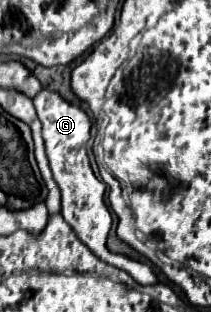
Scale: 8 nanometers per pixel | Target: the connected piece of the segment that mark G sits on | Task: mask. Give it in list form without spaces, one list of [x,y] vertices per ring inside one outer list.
[[[41,89],[35,99],[35,109],[39,121],[43,123],[43,139],[47,147],[47,155],[51,155],[51,171],[53,179],[61,189],[61,215],[71,225],[75,235],[93,251],[99,259],[126,271],[140,285],[151,285],[158,282],[152,268],[125,255],[114,254],[107,248],[107,235],[111,229],[111,213],[103,201],[105,183],[93,175],[89,165],[89,133],[91,133],[91,119],[89,115],[65,101],[59,93]]]

